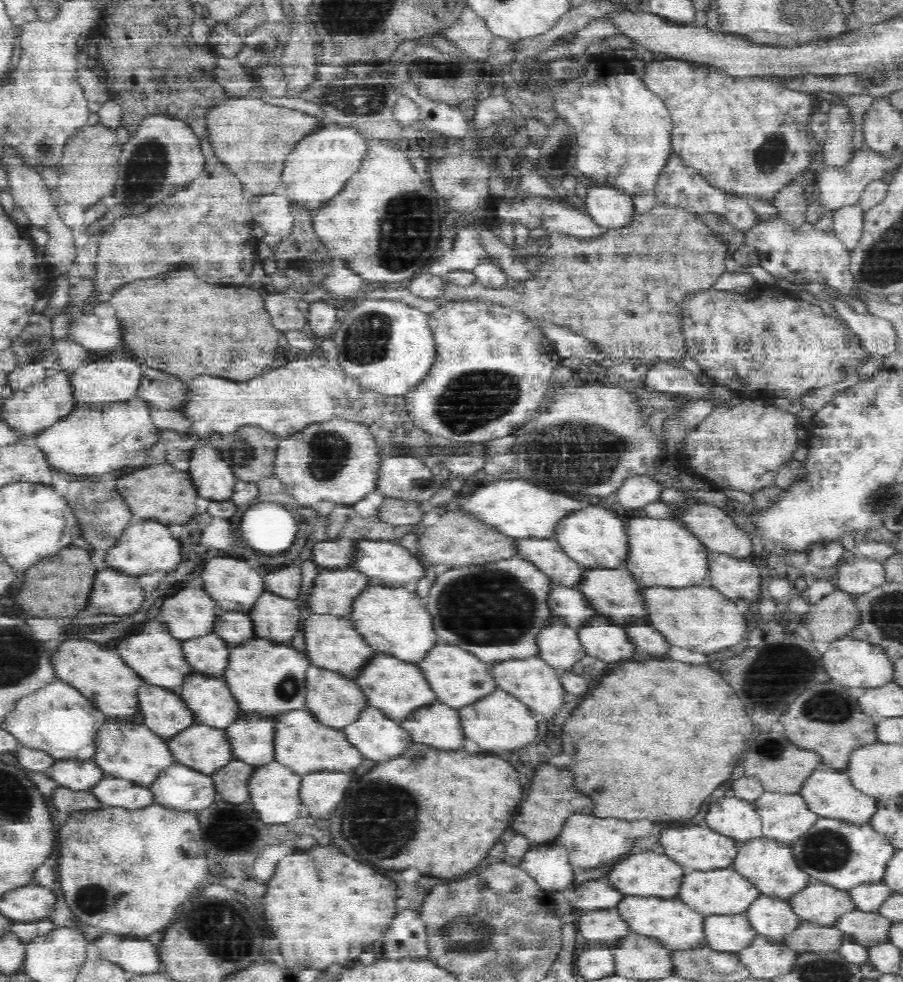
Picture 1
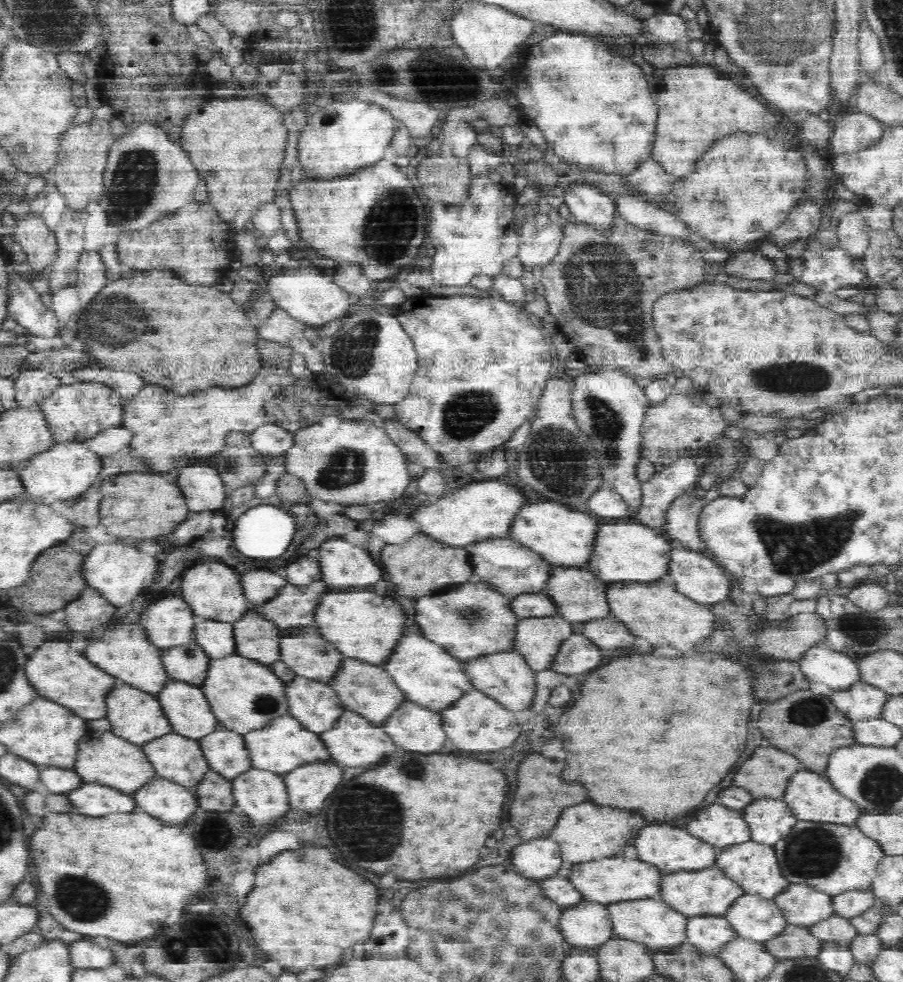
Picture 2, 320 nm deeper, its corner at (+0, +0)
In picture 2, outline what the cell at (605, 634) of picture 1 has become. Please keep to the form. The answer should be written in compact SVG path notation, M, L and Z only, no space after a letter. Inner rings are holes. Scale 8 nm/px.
M581 624L562 643L551 668L562 674L579 674L602 664L602 647L582 634Z

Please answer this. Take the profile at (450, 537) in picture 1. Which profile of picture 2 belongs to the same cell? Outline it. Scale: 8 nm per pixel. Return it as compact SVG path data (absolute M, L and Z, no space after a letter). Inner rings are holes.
M425 532L398 544L387 544L381 550L381 561L391 582L396 584L397 594L415 599L475 578L472 549L468 545L446 544Z

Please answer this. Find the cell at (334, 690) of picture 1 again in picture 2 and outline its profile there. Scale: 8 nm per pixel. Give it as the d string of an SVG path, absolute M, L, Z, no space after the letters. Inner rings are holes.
M296 674L285 689L290 698L289 714L312 732L334 728L348 710L330 682Z

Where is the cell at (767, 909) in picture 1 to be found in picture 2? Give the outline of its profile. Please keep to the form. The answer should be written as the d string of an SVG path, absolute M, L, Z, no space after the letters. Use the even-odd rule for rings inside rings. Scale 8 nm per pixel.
M753 893L741 896L725 917L740 937L762 943L778 936L789 924L774 899Z

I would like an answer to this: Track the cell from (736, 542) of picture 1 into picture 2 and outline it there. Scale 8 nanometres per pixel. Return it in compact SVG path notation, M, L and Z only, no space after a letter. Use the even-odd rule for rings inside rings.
M689 494L679 496L668 510L664 533L682 549L708 554L709 545L701 537L700 529L701 514L707 504L704 498Z

